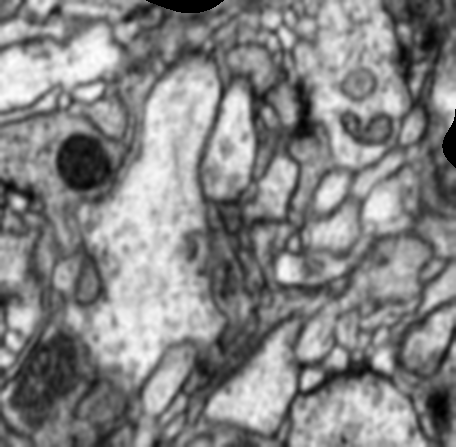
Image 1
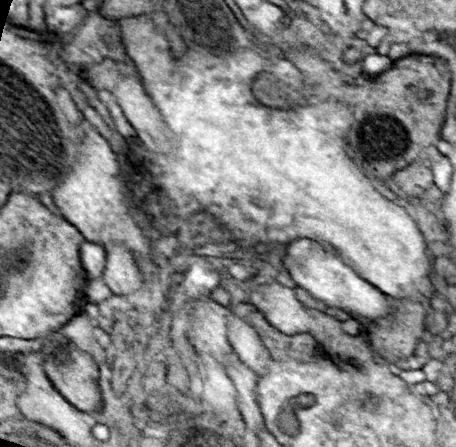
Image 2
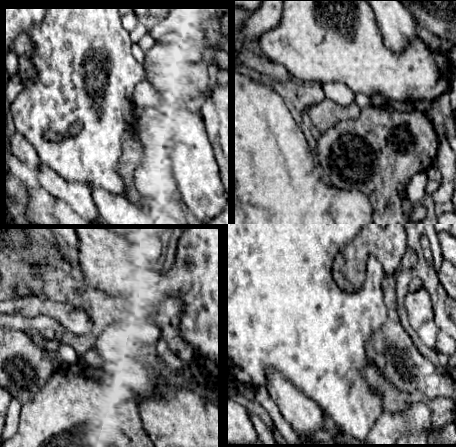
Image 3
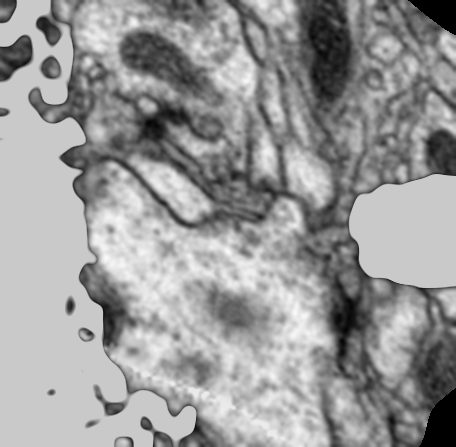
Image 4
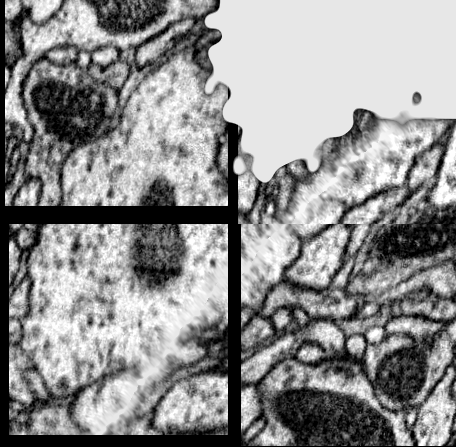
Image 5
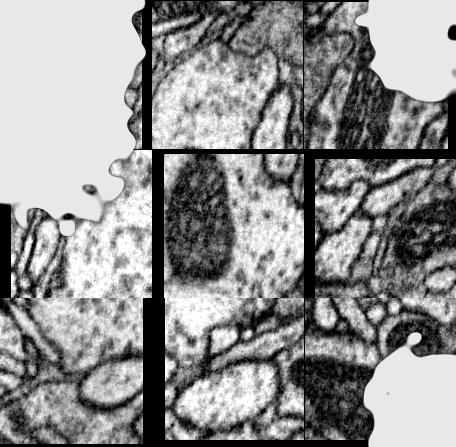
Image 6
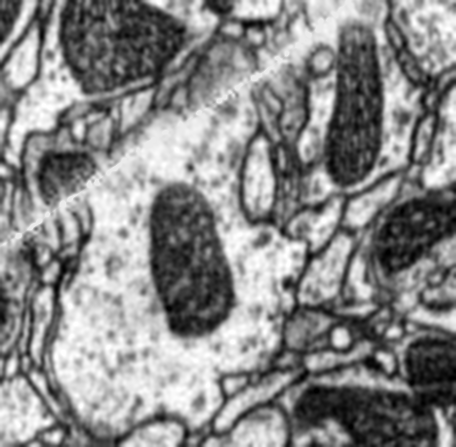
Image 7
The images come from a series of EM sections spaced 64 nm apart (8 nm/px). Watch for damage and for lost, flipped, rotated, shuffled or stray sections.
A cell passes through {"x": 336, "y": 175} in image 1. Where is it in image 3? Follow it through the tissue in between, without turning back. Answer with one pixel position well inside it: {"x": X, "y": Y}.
{"x": 117, "y": 212}

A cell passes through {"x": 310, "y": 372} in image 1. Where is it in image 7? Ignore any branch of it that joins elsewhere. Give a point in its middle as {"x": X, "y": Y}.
{"x": 341, "y": 340}

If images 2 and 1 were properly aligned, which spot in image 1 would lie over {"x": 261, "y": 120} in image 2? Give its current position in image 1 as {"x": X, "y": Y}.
{"x": 115, "y": 280}

